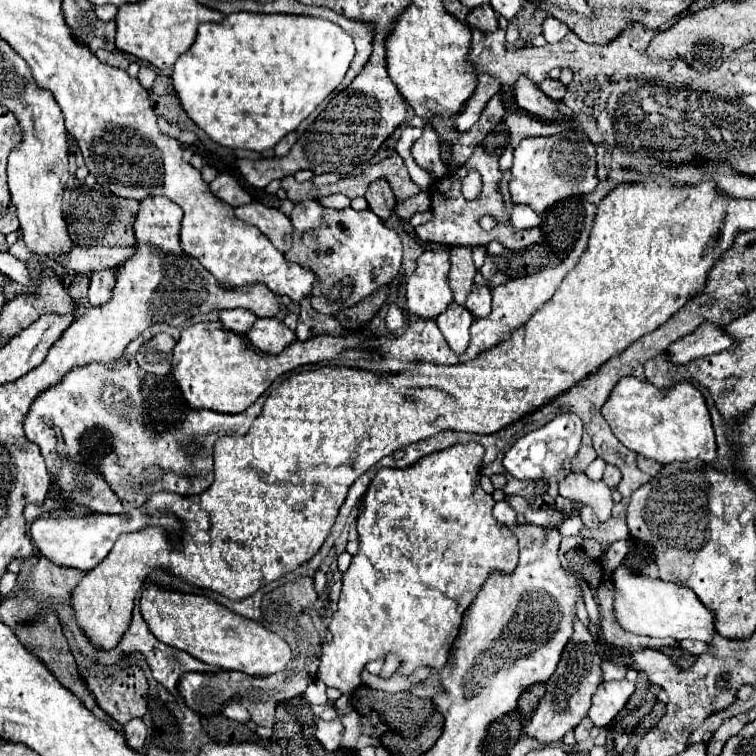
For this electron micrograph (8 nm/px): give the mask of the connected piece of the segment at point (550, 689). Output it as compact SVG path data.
M576 618L574 620L574 632L564 648L564 656L560 658L560 664L556 672L552 674L552 680L546 682L546 694L542 696L532 720L526 724L526 732L534 736L540 744L554 744L562 740L562 736L578 726L578 722L588 714L592 696L602 682L602 670L600 670L600 656L596 654L594 638L590 636L588 628Z

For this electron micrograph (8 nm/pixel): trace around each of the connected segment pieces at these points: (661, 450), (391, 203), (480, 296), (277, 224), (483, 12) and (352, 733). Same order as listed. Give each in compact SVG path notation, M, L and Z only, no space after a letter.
M620 378L612 388L610 398L602 406L602 414L610 424L614 436L632 452L660 464L688 462L700 458L704 462L716 460L716 442L710 412L704 394L690 382L680 382L668 392L658 390L646 380Z
M376 180L366 192L366 200L368 200L368 208L376 216L380 216L380 220L388 220L396 206L396 198L390 186L386 184L386 180Z
M474 286L470 296L468 296L468 302L466 302L466 308L470 310L470 314L474 318L486 318L490 314L490 304L492 304L492 296L490 296L490 290L484 288L484 286Z
M250 202L246 206L236 208L236 218L256 226L282 254L292 248L294 228L290 224L290 218L284 216L278 208L268 208L262 202Z
M486 4L486 6L480 6L480 8L474 8L468 18L466 18L466 24L470 28L476 28L480 32L494 32L498 30L498 20L496 20L496 14L494 10Z
M352 710L348 716L342 718L342 724L344 724L344 738L342 738L342 746L348 748L348 750L352 750L352 748L356 746L358 738L362 736L360 720L362 720L362 716L360 716L356 710Z

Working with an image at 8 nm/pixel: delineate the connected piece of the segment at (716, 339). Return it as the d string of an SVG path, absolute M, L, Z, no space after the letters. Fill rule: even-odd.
M704 322L692 334L672 342L666 350L666 356L672 364L688 364L690 360L724 352L732 344L734 344L734 340L726 334L724 326Z

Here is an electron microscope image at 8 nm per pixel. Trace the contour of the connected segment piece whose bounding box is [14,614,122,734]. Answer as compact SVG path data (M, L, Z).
M50 614L48 620L44 620L44 622L32 624L30 628L28 628L28 626L26 626L26 628L24 628L24 626L18 626L14 632L16 632L16 636L20 638L20 642L24 644L24 648L28 648L28 652L32 652L36 658L40 658L40 662L46 664L46 668L56 676L56 680L58 680L64 688L68 688L76 698L80 698L80 702L82 702L88 710L92 710L92 714L94 714L96 718L100 718L102 722L108 722L116 732L122 734L122 726L120 726L120 724L112 724L114 720L96 704L96 698L92 698L92 692L88 690L86 682L82 680L82 676L80 676L78 668L76 668L76 660L74 660L74 656L72 656L72 652L70 652L70 648L68 648L68 642L66 642L66 638L64 638L64 634L62 634L62 626L60 626L60 622L58 622L58 618L56 618L54 614Z

